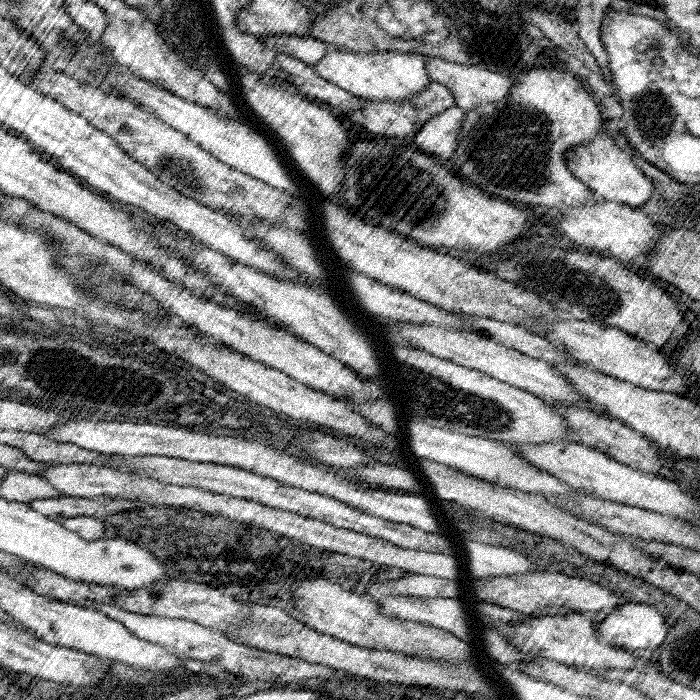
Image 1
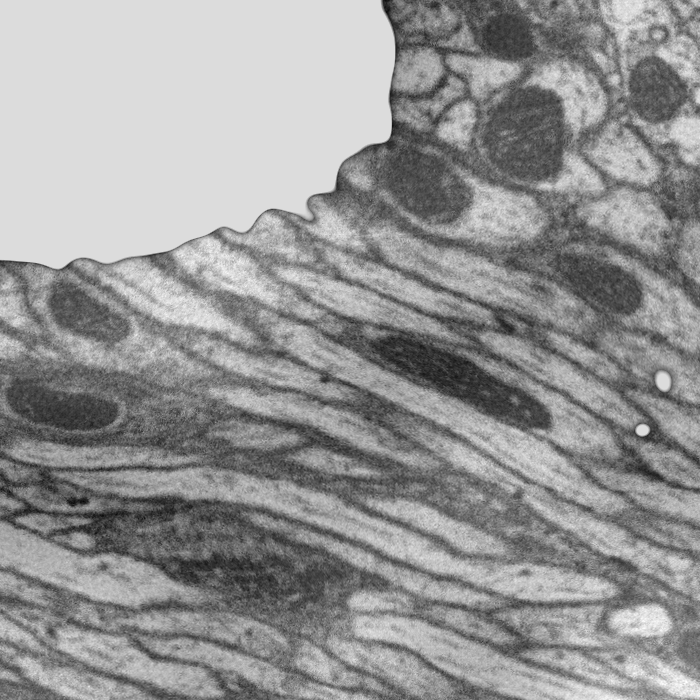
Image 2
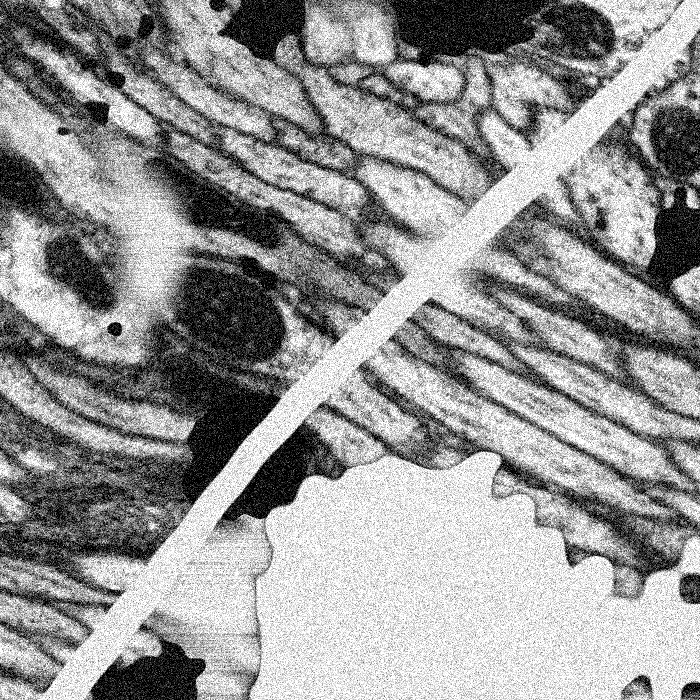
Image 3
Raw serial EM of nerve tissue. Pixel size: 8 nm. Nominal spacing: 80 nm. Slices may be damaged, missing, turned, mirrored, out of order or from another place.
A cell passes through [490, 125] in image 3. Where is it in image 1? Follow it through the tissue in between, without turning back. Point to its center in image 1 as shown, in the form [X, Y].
[440, 135]

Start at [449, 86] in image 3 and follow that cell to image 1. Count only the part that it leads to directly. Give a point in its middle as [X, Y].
[395, 76]

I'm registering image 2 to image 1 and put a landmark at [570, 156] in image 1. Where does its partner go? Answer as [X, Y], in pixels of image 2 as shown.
[575, 134]

